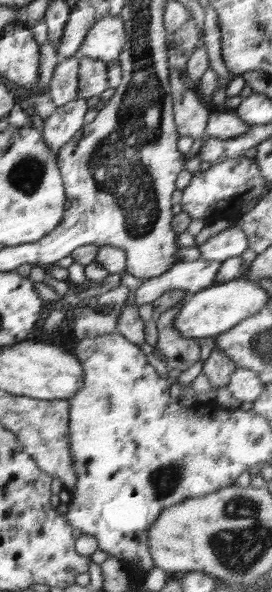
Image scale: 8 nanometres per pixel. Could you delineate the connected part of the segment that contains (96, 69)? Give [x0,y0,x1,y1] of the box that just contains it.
[79,56,110,100]

